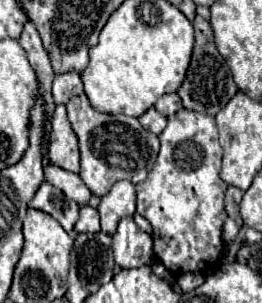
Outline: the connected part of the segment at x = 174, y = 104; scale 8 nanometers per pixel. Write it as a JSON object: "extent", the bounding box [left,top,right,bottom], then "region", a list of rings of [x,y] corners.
{"extent":[154,93,182,117],"region":[[[170,93],[170,95],[160,97],[154,107],[158,109],[158,113],[168,117],[168,115],[174,115],[178,109],[182,109],[182,101],[180,101],[180,97],[176,93]]]}

